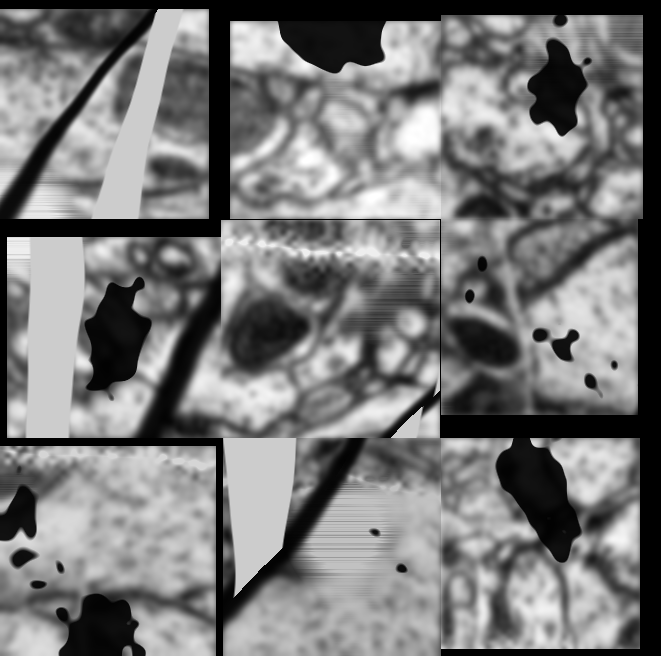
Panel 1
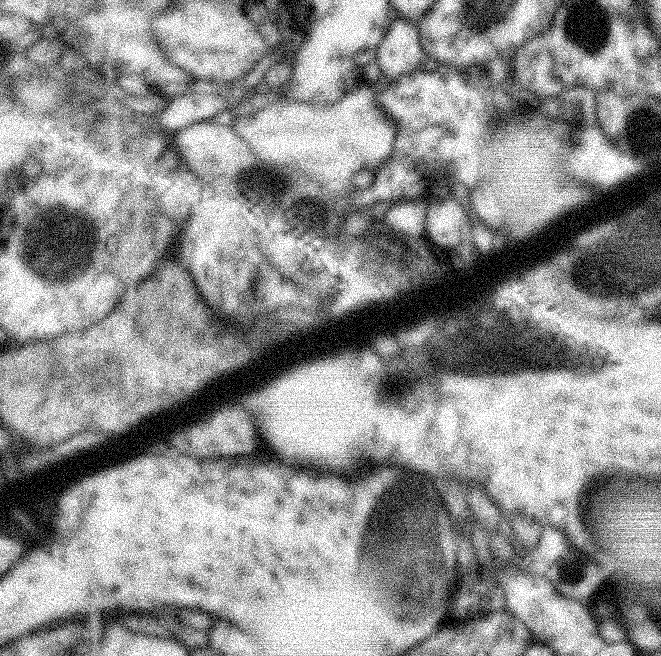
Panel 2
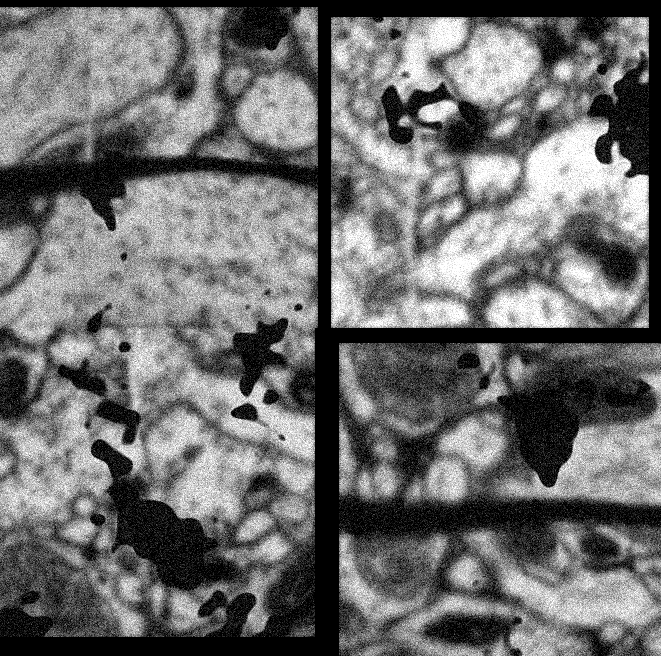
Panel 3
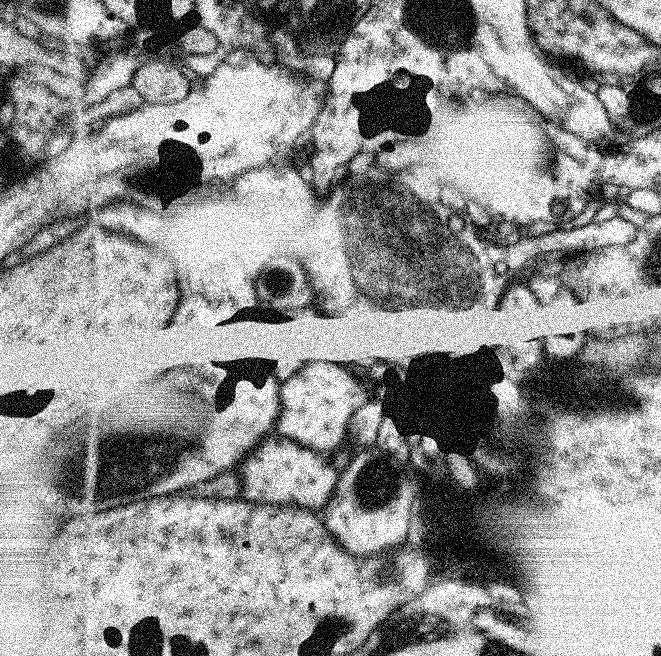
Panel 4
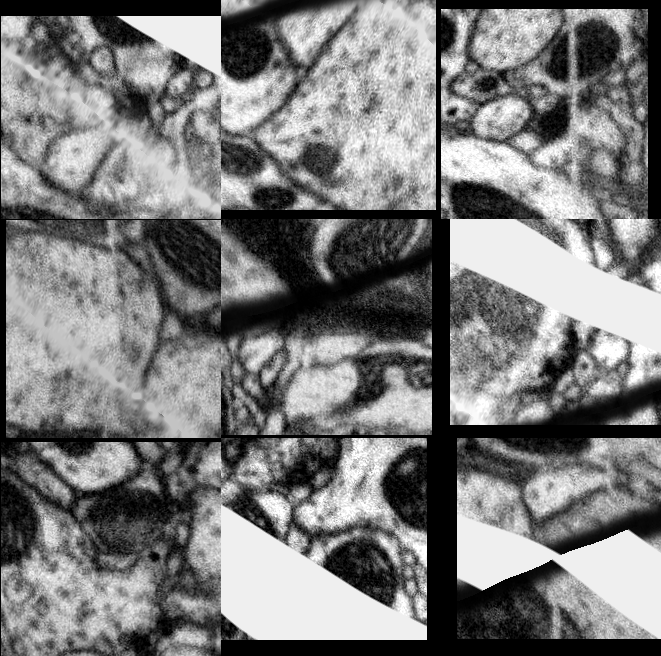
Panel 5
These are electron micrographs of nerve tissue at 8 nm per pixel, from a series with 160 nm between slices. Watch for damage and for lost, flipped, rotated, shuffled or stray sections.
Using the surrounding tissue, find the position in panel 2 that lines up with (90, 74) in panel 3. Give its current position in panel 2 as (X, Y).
(124, 392)

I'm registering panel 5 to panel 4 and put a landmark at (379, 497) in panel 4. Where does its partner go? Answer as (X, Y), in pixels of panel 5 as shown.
(247, 51)

